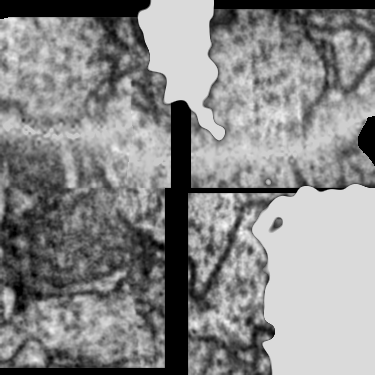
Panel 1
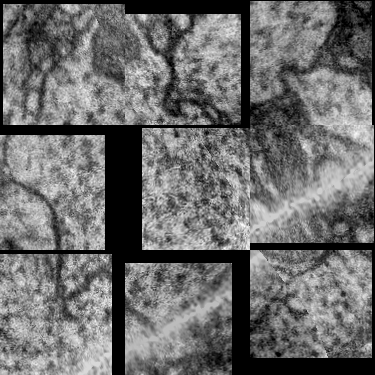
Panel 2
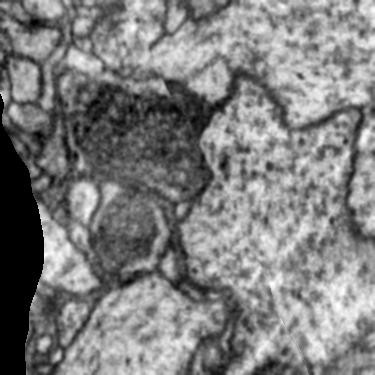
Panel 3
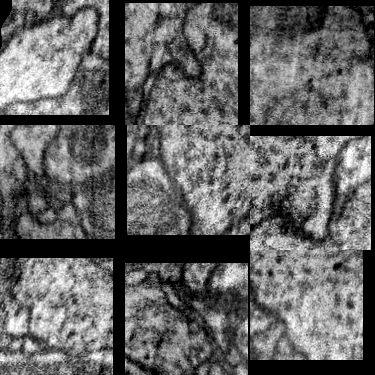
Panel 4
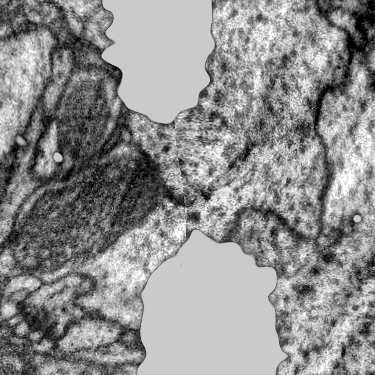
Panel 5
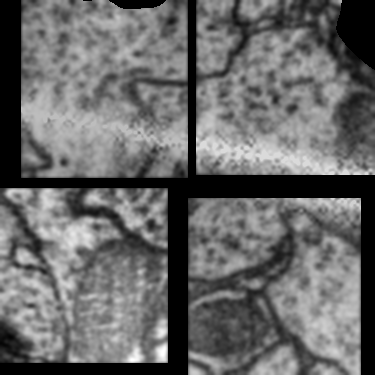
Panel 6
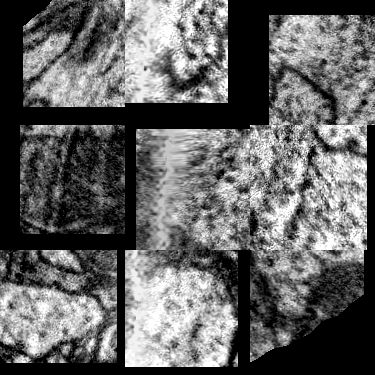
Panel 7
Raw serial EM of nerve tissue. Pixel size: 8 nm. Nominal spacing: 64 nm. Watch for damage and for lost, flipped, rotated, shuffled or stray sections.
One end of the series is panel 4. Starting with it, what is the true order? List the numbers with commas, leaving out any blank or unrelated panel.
4, 2, 1, 6, 3, 5, 7

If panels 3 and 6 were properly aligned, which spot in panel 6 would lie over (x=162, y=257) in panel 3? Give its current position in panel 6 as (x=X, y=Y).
(x=251, y=290)

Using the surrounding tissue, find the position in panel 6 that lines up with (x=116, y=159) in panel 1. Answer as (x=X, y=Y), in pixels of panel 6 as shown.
(x=198, y=265)

